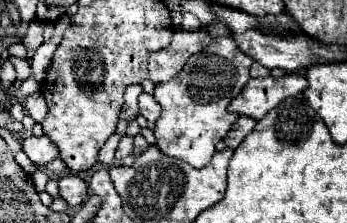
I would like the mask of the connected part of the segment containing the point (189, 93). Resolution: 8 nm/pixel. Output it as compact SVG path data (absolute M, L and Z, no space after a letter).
M219 36L207 50L193 54L171 82L157 84L153 98L161 104L161 116L153 130L155 146L159 146L163 154L179 158L193 168L207 166L215 152L215 144L225 138L239 118L227 112L227 104L247 84L251 64L253 60L237 48L233 38Z

